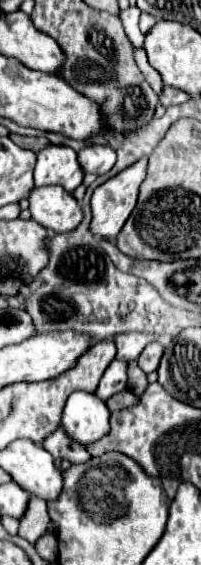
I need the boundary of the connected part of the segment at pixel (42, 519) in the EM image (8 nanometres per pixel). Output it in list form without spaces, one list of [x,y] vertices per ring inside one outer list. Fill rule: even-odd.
[[[32,496],[28,510],[26,510],[24,518],[20,520],[18,536],[36,544],[36,540],[46,532],[48,522],[50,522],[50,516],[48,516],[48,510],[46,510],[46,502]]]

